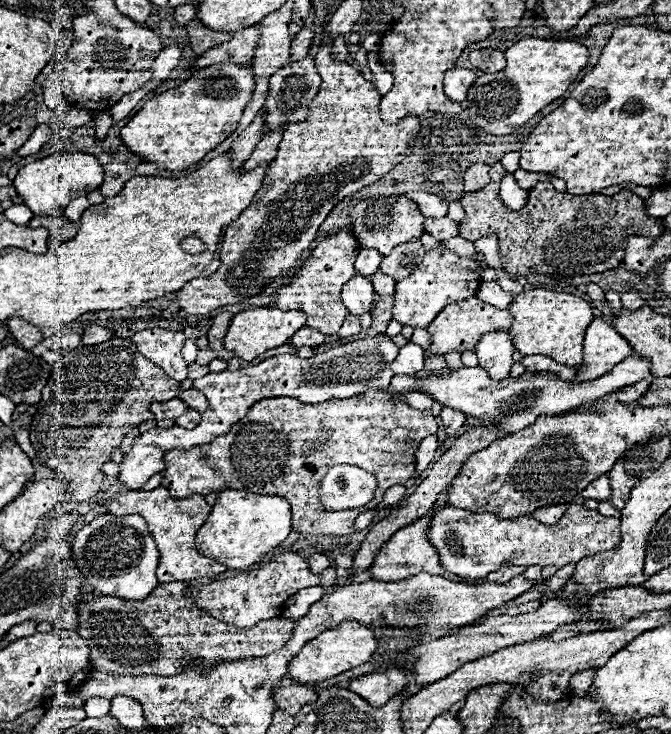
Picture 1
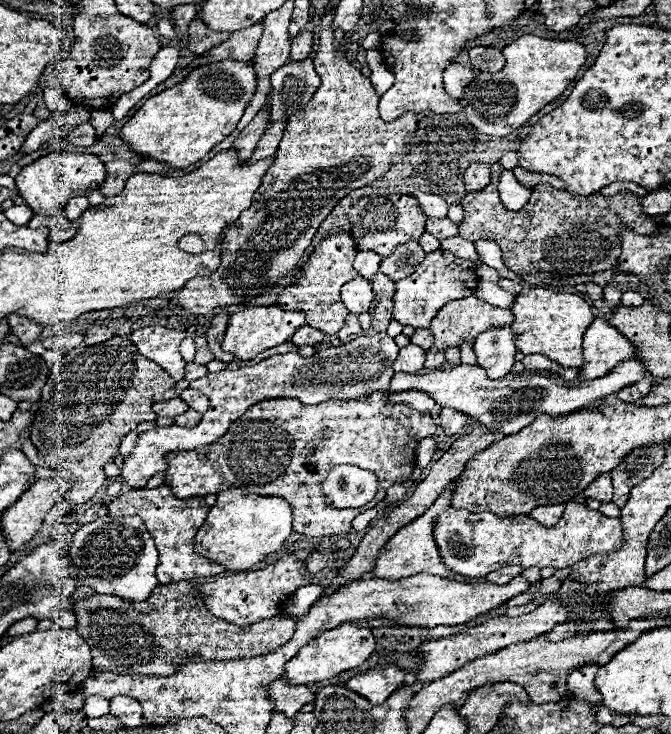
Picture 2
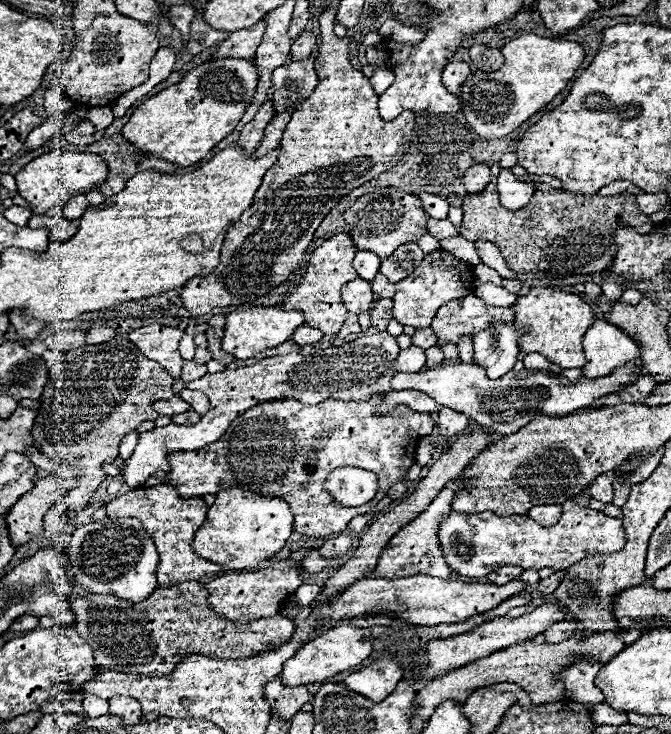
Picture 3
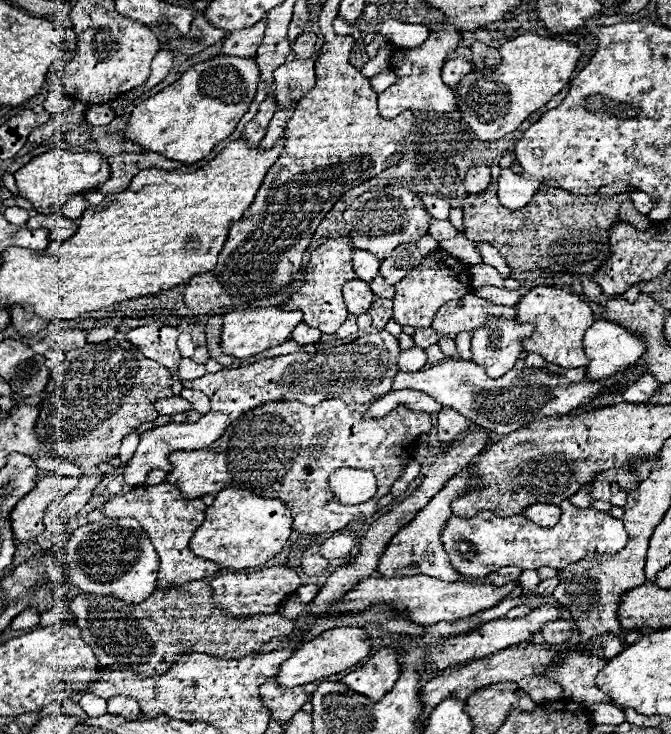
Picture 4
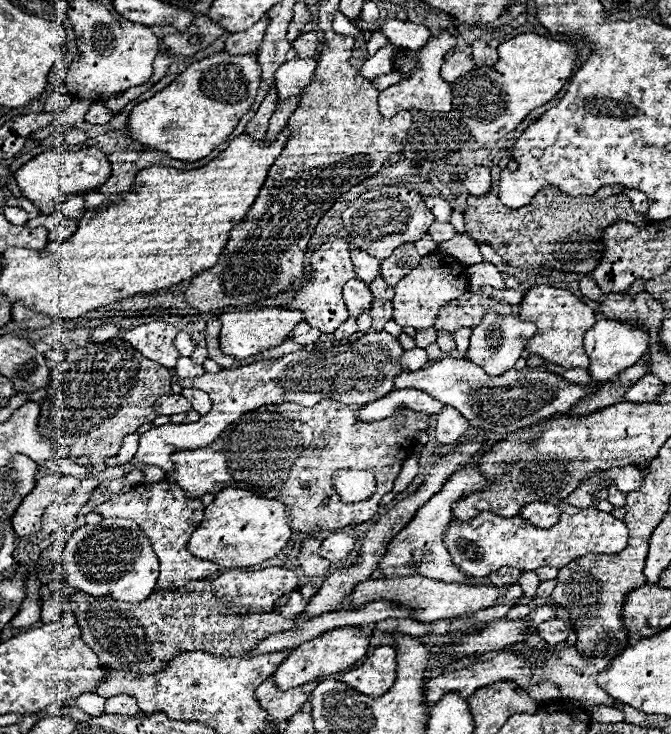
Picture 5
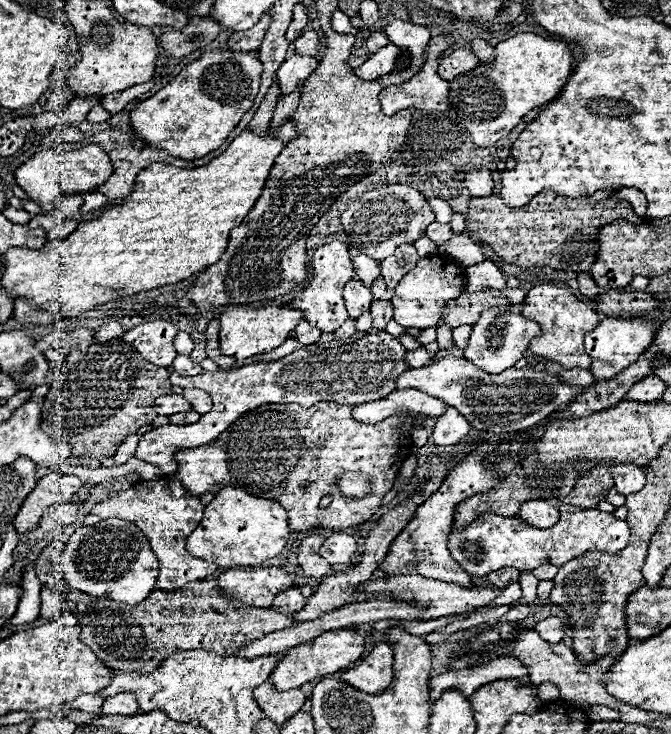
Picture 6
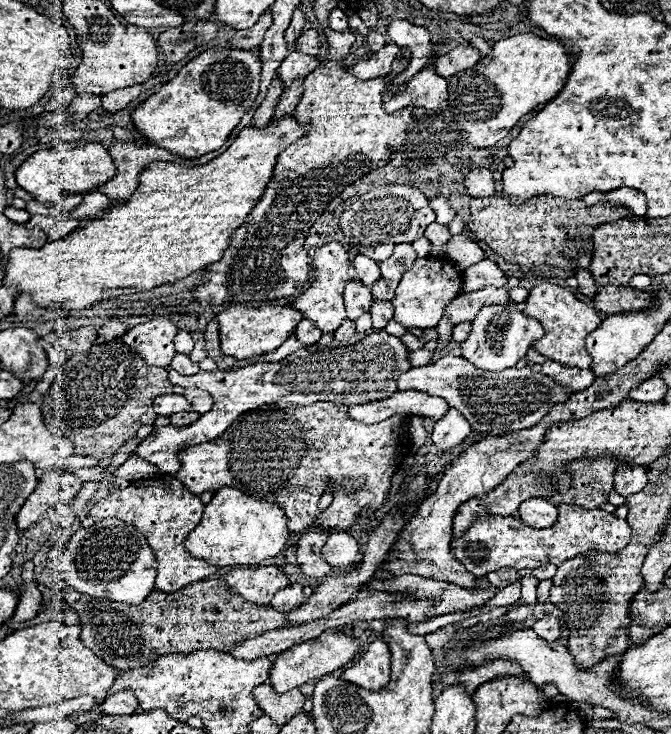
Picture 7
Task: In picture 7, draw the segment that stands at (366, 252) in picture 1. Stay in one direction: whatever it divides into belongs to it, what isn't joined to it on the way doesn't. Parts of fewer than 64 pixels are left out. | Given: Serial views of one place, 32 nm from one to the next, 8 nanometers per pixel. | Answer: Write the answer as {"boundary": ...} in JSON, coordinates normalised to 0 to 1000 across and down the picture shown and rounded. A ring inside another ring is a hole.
{"boundary":[[[534,346],[528,354],[525,354],[531,371],[534,371],[534,379],[539,387],[545,390],[554,390],[563,379],[566,379],[566,365],[563,365],[563,357],[557,357],[554,351],[542,349],[542,346]]]}

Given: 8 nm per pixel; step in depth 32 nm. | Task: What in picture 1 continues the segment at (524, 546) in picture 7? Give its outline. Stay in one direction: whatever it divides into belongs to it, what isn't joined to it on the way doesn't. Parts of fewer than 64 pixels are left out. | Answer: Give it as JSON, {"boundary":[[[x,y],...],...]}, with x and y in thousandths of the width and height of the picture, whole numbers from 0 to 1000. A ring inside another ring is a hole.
{"boundary":[[[665,687],[641,714],[638,733],[653,752],[665,779],[689,787],[724,787],[751,771],[829,771],[858,768],[888,752],[912,749],[924,738],[924,708],[897,703],[891,695],[873,695],[867,687],[849,687],[844,700],[826,717],[811,717],[793,703],[745,708],[730,698],[706,700]]]}

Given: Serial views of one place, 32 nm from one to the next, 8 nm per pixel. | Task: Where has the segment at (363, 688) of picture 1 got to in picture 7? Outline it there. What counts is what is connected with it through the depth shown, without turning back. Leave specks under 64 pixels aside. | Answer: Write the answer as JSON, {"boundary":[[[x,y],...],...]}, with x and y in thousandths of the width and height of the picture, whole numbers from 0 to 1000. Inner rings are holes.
{"boundary":[[[557,872],[548,886],[528,902],[528,907],[513,913],[510,924],[537,937],[548,937],[551,943],[563,943],[581,926],[578,899],[578,877],[572,877],[569,872]]]}

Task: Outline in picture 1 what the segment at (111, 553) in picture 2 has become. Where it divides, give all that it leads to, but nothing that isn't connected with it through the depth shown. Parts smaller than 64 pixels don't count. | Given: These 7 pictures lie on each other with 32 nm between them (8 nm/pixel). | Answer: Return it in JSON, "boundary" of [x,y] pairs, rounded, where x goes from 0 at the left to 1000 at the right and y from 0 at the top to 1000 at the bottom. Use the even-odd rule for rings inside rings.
{"boundary":[[[155,700],[128,714],[107,738],[107,757],[125,785],[125,796],[149,809],[188,817],[215,817],[238,796],[232,787],[235,749],[212,703],[185,706]]]}

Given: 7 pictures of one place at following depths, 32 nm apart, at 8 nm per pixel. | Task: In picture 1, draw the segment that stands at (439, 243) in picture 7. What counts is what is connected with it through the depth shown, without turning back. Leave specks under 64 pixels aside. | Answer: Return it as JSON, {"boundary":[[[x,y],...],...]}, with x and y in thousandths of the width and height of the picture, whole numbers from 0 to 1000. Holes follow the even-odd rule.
{"boundary":[[[671,294],[635,297],[632,313],[659,330],[659,327],[668,327],[674,322],[683,322],[683,302],[677,302]]]}

